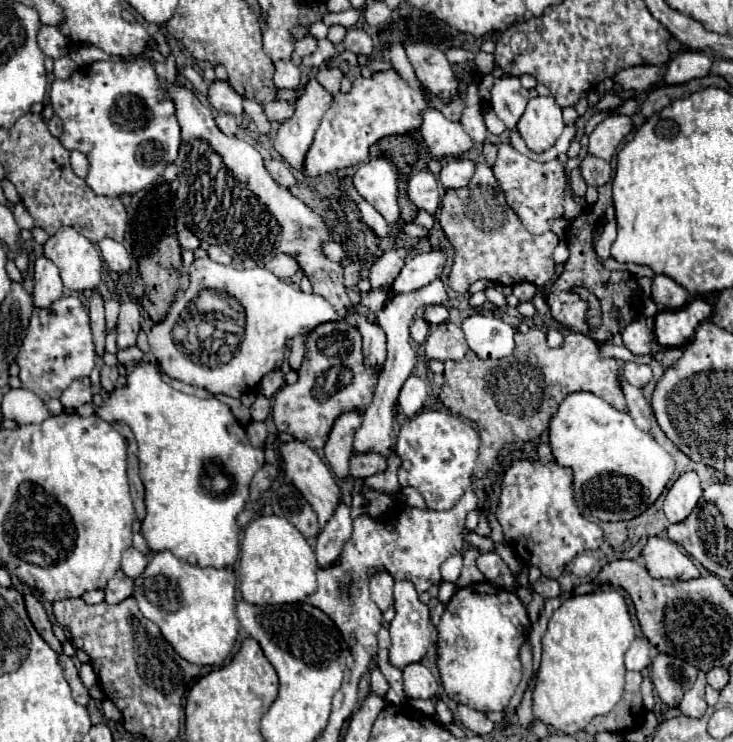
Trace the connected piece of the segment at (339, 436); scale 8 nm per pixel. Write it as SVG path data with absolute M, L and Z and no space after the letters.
M346 410L342 412L328 436L328 442L324 446L324 454L332 470L336 472L338 478L348 476L348 460L352 456L352 440L356 430L362 424L362 412L360 410Z

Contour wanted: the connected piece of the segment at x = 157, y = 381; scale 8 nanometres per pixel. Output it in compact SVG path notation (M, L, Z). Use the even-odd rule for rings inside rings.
M140 362L128 374L128 382L122 388L116 388L110 394L108 402L102 406L106 410L99 417L110 424L117 421L128 424L138 442L140 478L146 488L146 498L144 498L146 516L142 520L142 536L146 538L150 552L170 550L180 560L198 564L202 568L234 566L240 554L240 540L238 540L240 528L236 516L244 510L248 502L248 486L256 470L260 470L264 464L264 452L260 448L250 446L244 428L234 418L228 404L224 404L216 396L198 398L174 390L170 384L162 380L162 368L158 366L158 362ZM206 460L218 460L226 466L228 472L232 472L234 486L224 496L212 496L204 492L200 484L200 474Z

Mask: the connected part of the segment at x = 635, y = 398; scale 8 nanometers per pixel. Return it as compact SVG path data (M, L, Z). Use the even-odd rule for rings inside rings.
M622 374L618 378L618 384L624 392L624 398L626 398L626 406L628 406L628 414L632 416L632 420L636 422L638 428L642 430L650 430L650 404L646 402L646 398L642 396L642 390L640 388L634 388L632 384L628 384Z

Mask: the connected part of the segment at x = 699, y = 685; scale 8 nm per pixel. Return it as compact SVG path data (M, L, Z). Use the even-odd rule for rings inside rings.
M700 672L694 686L684 694L682 702L676 706L680 714L688 718L700 718L706 712L706 700L704 700L704 686L706 686L706 674Z

